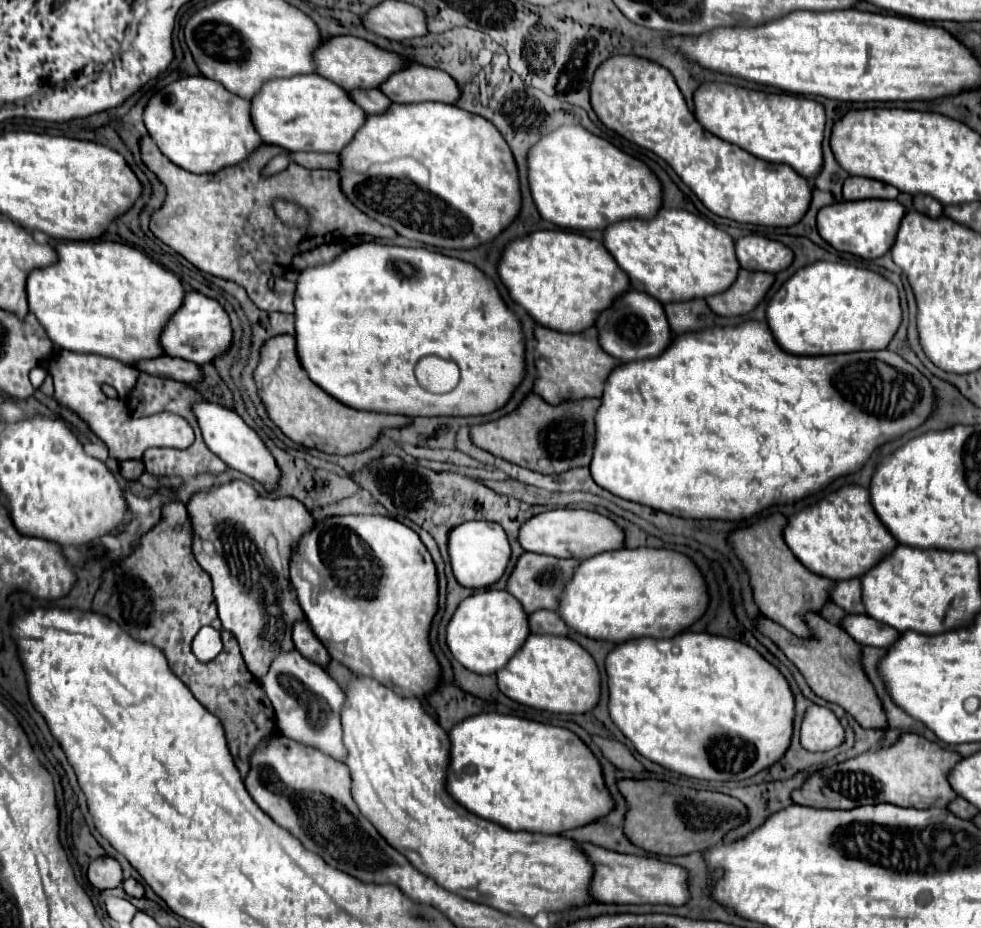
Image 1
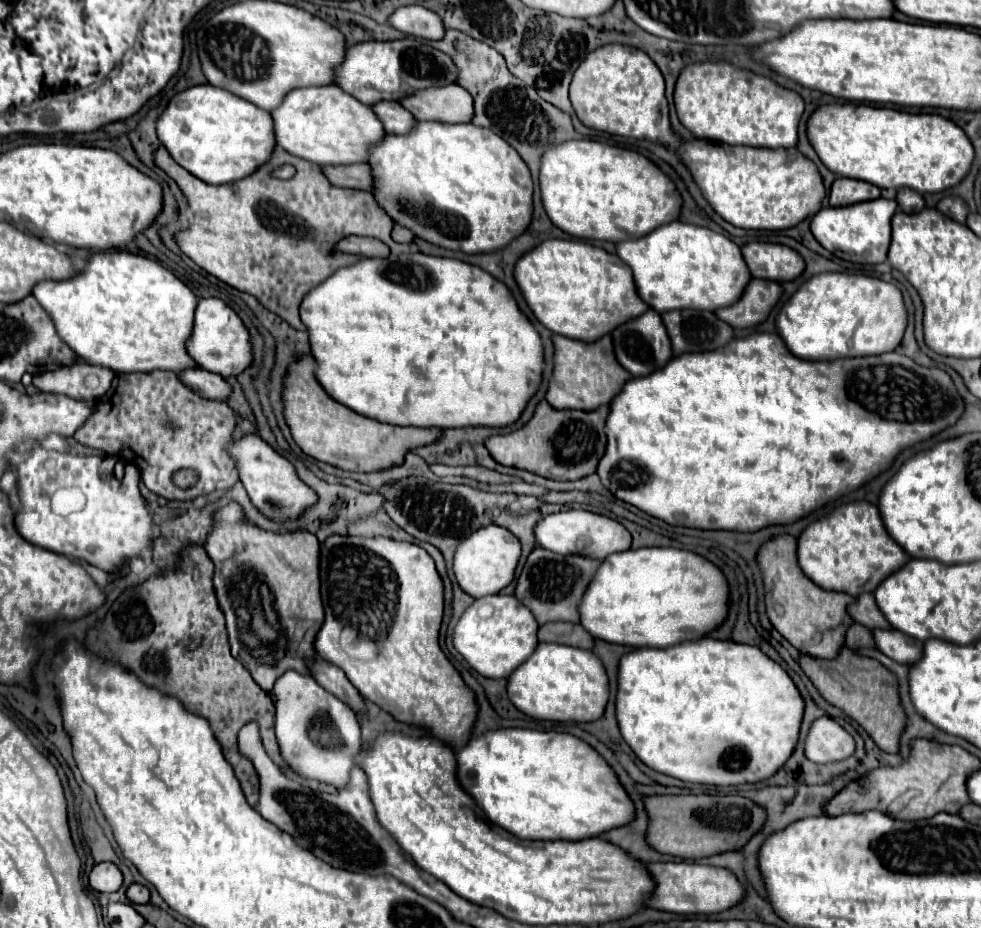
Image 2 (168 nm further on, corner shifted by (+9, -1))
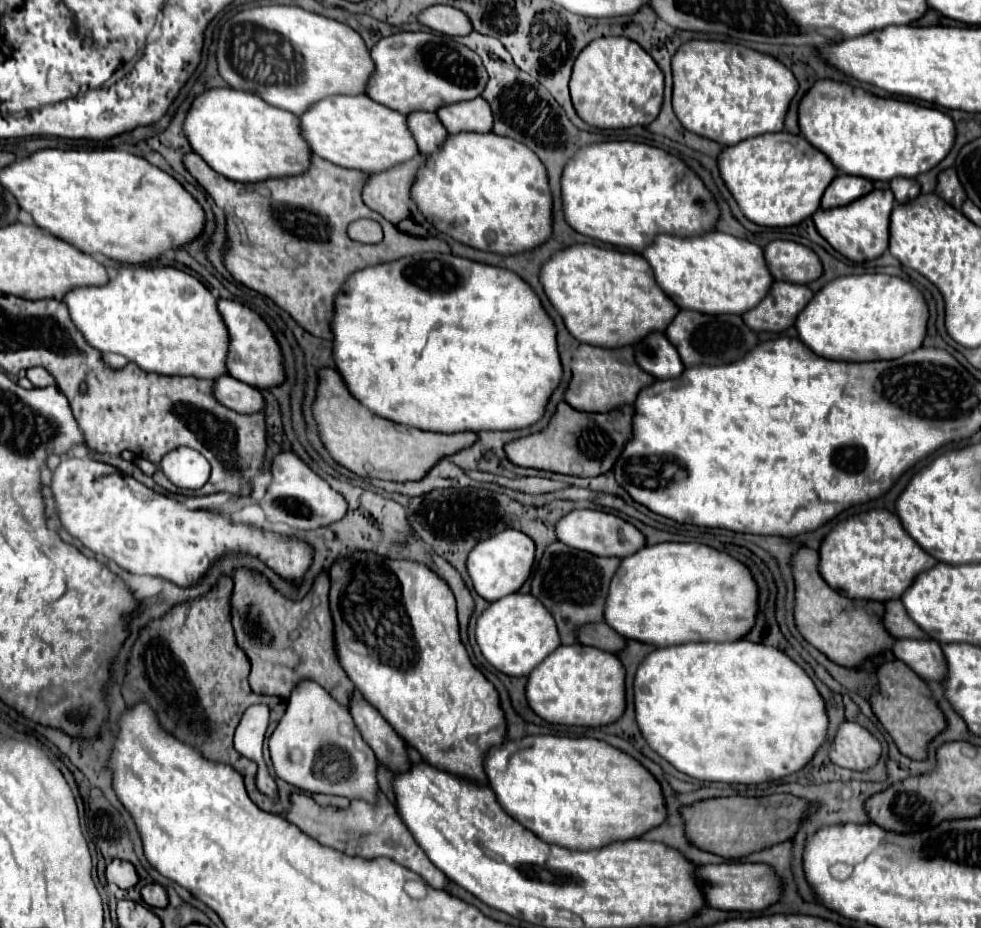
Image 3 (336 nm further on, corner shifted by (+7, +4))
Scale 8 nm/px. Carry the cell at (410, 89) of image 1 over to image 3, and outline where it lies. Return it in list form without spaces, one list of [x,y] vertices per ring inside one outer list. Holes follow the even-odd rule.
[[[478,97],[474,101],[442,107],[438,111],[438,117],[444,123],[444,127],[454,135],[464,133],[464,131],[490,133],[494,127],[494,117],[492,117],[490,105],[482,97]]]

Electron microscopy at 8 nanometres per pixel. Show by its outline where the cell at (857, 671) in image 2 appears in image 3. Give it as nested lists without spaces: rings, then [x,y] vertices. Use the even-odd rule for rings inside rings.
[[[900,659],[880,665],[878,681],[880,681],[878,689],[870,697],[876,717],[880,719],[884,729],[892,735],[902,755],[916,759],[916,761],[924,761],[928,757],[926,751],[928,751],[930,741],[948,727],[946,717],[940,711],[936,699],[932,697],[928,683]]]

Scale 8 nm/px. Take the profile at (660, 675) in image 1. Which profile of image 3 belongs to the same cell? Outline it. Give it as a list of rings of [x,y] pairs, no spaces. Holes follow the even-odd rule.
[[[746,639],[734,641],[734,643],[686,643],[676,647],[664,647],[652,651],[638,667],[636,679],[634,679],[634,701],[636,701],[636,721],[638,727],[648,741],[648,745],[662,755],[666,761],[670,761],[678,771],[696,777],[700,781],[718,781],[718,783],[742,783],[742,785],[758,785],[774,779],[782,779],[786,775],[792,775],[800,771],[806,763],[812,761],[816,751],[826,743],[828,733],[828,715],[826,715],[826,703],[822,695],[818,693],[812,679],[806,675],[806,671],[796,665],[786,653],[762,645],[762,643],[750,643]]]

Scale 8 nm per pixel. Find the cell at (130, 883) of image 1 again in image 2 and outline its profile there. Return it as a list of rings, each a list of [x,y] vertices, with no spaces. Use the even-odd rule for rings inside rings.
[[[130,884],[130,888],[126,890],[126,896],[130,902],[134,904],[146,904],[148,898],[150,898],[150,892],[146,886],[140,886],[140,884]]]

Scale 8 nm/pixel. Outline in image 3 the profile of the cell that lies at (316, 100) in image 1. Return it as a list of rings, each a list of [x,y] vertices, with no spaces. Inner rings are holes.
[[[334,95],[314,105],[316,107],[310,107],[300,117],[302,131],[314,155],[332,161],[334,165],[364,173],[380,173],[418,155],[418,145],[408,129],[406,115],[388,109],[386,105],[378,105],[368,95]]]

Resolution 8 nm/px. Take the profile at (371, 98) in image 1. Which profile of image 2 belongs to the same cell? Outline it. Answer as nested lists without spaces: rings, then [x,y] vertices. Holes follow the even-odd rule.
[[[380,100],[372,104],[372,110],[378,116],[378,120],[384,124],[386,132],[404,134],[408,128],[412,128],[414,116],[408,110],[400,108],[400,104],[396,104],[394,100]]]

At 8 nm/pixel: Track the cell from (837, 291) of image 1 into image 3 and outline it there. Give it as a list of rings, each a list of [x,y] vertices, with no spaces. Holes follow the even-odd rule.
[[[848,275],[830,281],[822,287],[808,307],[798,315],[796,329],[800,341],[804,341],[816,355],[838,359],[838,361],[880,361],[880,359],[898,359],[908,351],[920,349],[926,337],[928,323],[928,305],[922,293],[908,281],[890,275]]]

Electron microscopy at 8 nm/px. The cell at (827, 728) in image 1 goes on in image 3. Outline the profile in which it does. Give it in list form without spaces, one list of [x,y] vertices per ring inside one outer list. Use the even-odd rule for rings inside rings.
[[[850,721],[840,725],[830,751],[832,763],[852,771],[866,771],[874,767],[880,755],[882,755],[880,741],[868,729]]]

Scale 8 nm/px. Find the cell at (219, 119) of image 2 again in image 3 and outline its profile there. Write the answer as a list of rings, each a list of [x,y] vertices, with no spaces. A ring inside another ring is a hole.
[[[232,87],[204,91],[200,97],[194,99],[194,103],[186,115],[184,131],[186,131],[186,137],[190,139],[194,153],[198,153],[210,167],[214,167],[214,171],[218,171],[220,175],[226,175],[228,179],[234,179],[234,181],[258,183],[258,181],[266,181],[266,179],[284,179],[284,177],[302,175],[310,167],[312,149],[302,135],[300,119],[296,115],[292,115],[290,111],[268,105],[254,93],[238,91]]]

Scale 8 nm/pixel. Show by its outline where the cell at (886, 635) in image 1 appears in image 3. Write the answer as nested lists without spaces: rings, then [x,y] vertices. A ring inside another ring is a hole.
[[[898,639],[894,655],[910,665],[922,679],[942,683],[948,675],[948,663],[938,641],[912,641]]]

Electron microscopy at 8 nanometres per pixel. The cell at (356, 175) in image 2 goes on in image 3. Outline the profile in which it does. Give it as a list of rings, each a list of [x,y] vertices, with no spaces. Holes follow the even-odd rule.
[[[418,155],[406,163],[400,163],[398,167],[392,167],[390,171],[378,173],[378,175],[370,175],[368,183],[364,185],[364,203],[374,209],[376,213],[380,213],[386,221],[390,221],[398,231],[414,235],[414,237],[436,237],[440,235],[438,229],[434,229],[424,215],[420,213],[420,209],[416,207],[416,203],[410,199],[410,189],[414,185],[414,177],[416,171],[420,169],[420,165],[424,163],[426,155]]]

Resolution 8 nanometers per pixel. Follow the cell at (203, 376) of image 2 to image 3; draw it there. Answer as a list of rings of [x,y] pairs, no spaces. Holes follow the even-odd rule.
[[[222,375],[216,383],[214,383],[214,395],[216,399],[220,399],[228,409],[238,411],[242,415],[250,415],[250,413],[260,413],[264,411],[266,403],[264,397],[258,389],[230,377],[230,375]]]

